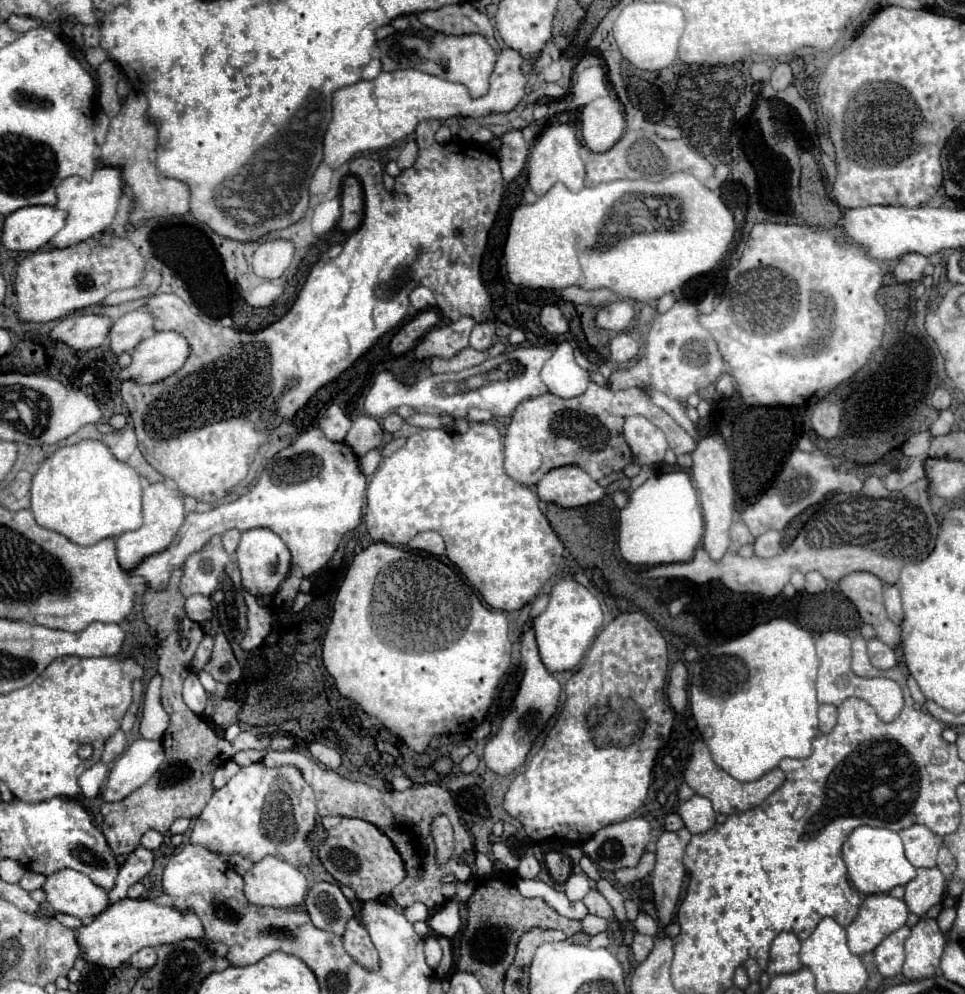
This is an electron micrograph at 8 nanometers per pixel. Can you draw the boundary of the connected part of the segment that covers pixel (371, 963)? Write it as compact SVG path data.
M352 920L352 924L348 924L346 934L342 938L346 952L364 968L368 970L378 970L380 968L380 960L378 960L378 952L376 956L372 956L372 948L368 948L368 932L364 926L358 924L358 920Z

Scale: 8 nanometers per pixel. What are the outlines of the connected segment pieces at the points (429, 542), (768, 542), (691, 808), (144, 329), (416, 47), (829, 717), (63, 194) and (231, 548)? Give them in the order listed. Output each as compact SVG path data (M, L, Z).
M420 532L416 534L410 544L410 548L416 548L416 550L426 550L434 556L442 556L444 554L444 540L438 532Z
M770 530L766 534L760 534L754 540L754 554L762 556L762 558L770 558L776 556L780 552L780 542L782 542L782 534L776 530Z
M692 796L690 800L682 802L678 808L678 814L682 816L686 828L692 834L708 832L716 822L716 812L712 810L712 804L704 796Z
M146 310L128 312L112 322L112 328L108 332L110 350L116 356L132 352L142 342L142 336L148 336L150 332L152 332L152 316Z
M396 32L386 40L380 40L378 50L380 50L380 60L384 64L384 70L414 68L426 74L434 74L448 82L464 84L472 98L480 98L488 92L488 80L496 64L496 52L488 44L488 40L478 34L472 34L472 36L436 34L434 38L428 40L422 36L406 36Z
M822 704L818 716L820 716L820 732L824 732L824 734L830 732L830 730L834 728L834 724L836 724L836 716L838 716L836 706L832 706L832 704Z
M98 166L90 182L82 180L78 176L70 176L68 180L64 180L56 188L54 208L64 210L68 214L68 218L66 218L66 226L50 240L50 246L68 248L72 244L88 240L90 236L94 236L98 232L104 232L110 226L110 222L114 220L120 196L122 196L122 180L120 180L120 172L116 172L116 168Z
M226 530L222 534L222 542L224 542L224 548L228 554L234 554L236 548L238 548L238 542L240 542L240 530Z

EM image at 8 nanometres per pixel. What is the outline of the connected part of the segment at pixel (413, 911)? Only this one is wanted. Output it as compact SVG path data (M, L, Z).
M416 902L416 904L412 904L412 906L408 906L408 908L404 910L404 916L406 916L406 920L408 920L408 922L416 922L416 920L428 920L430 910L428 910L424 904Z

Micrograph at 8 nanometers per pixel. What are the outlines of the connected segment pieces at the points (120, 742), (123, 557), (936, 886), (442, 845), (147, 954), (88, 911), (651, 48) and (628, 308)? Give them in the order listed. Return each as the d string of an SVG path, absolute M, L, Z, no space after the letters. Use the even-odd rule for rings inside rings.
M116 730L106 740L106 746L104 746L104 752L102 752L102 762L110 764L112 760L116 760L116 756L120 756L120 752L124 752L124 748L126 748L126 734L122 730Z
M156 482L156 484L150 484L148 488L144 488L144 524L142 524L142 528L138 528L134 532L126 532L120 538L116 538L116 554L118 554L120 566L124 570L134 570L144 558L164 552L172 544L182 522L184 522L184 504L182 504L182 494L178 492L178 488L166 486L166 482Z
M920 868L916 878L906 884L904 900L910 912L924 916L934 904L940 902L944 888L946 888L946 878L938 868L930 868L930 870Z
M444 814L434 816L432 820L432 838L436 844L436 860L440 866L444 866L450 856L452 856L452 848L454 848L454 838L452 838L452 826L450 820Z
M142 948L142 950L138 950L128 962L130 962L134 968L148 970L148 968L152 968L152 964L156 964L156 950L154 950L154 948Z
M60 870L52 876L48 876L46 884L42 886L46 890L46 898L52 904L52 908L56 912L64 912L64 914L72 914L76 918L92 918L96 914L100 914L102 910L108 908L108 890L100 888L98 884L94 884L86 874L78 872L78 870Z
M632 2L620 12L614 24L614 38L622 56L636 68L662 70L674 64L678 58L678 42L684 32L684 24L684 12L678 6L664 2Z
M624 300L622 302L612 302L596 314L596 324L604 330L622 332L622 330L628 328L634 314L636 314L636 310L630 302L624 302Z

